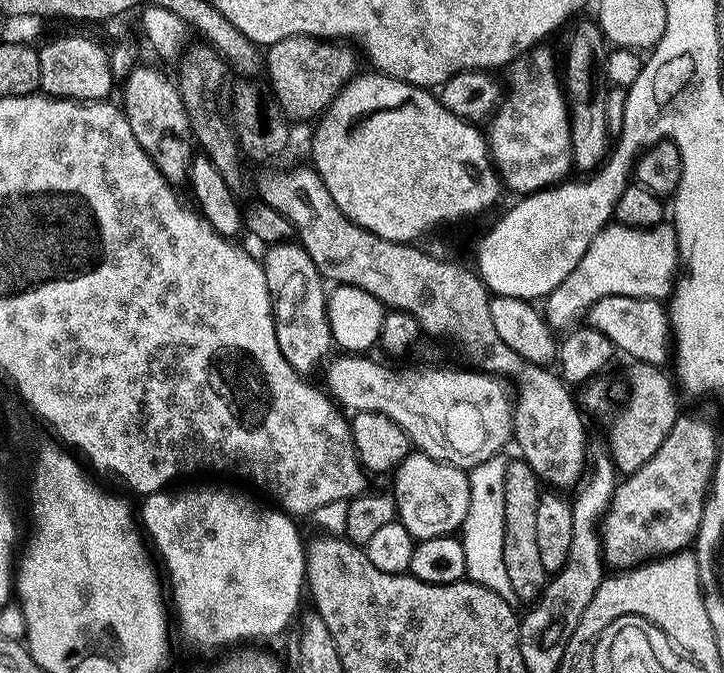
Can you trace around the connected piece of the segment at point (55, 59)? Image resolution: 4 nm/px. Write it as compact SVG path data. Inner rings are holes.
M68 32L46 41L38 48L38 62L42 66L40 92L45 96L57 96L59 100L107 101L114 85L109 53L94 37L83 36L80 32Z

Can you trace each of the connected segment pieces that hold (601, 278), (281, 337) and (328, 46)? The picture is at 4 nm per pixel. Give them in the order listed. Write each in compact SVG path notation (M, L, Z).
M661 222L652 228L628 228L609 223L592 239L586 254L566 278L543 301L542 316L553 329L567 329L583 317L588 308L607 296L645 296L663 301L671 293L678 275L676 229Z
M299 242L274 244L265 252L268 253L262 256L262 263L266 274L266 286L272 299L272 317L278 338L278 350L282 350L282 358L290 362L295 372L309 374L308 372L319 366L320 359L322 364L334 348L327 318L329 293L326 288L324 292L326 281L314 266L304 245Z
M289 36L267 47L264 68L281 115L290 122L319 117L333 97L355 76L355 49L344 42L315 36Z

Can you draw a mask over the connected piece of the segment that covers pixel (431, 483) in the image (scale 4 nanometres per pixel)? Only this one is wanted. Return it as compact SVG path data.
M421 452L405 455L395 467L392 497L398 522L415 541L451 535L459 531L469 514L470 486L467 471L430 459Z

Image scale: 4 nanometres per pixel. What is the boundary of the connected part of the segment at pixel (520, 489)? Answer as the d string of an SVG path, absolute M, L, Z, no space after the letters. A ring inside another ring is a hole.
M523 460L510 466L504 479L503 493L506 494L505 536L503 540L504 564L517 599L525 604L535 603L548 581L548 573L542 566L536 532L536 510L542 493L539 477Z

